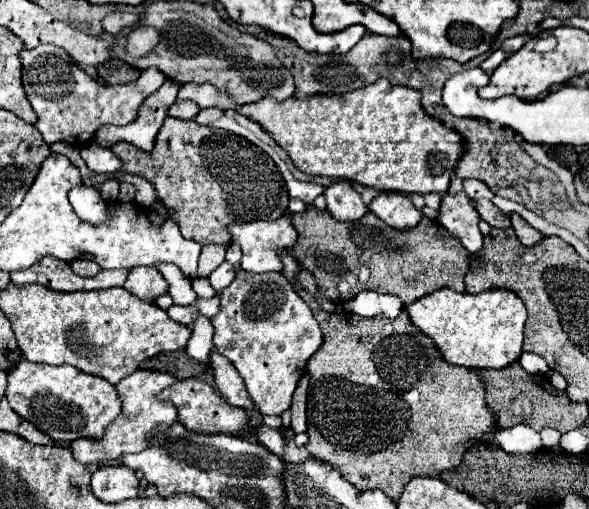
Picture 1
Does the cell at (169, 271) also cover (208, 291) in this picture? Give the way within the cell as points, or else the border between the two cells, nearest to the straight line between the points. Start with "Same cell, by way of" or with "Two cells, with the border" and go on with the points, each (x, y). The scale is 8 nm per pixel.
Two cells, with the border (191, 281), (192, 288), (194, 289), (194, 292), (196, 292), (197, 297)

